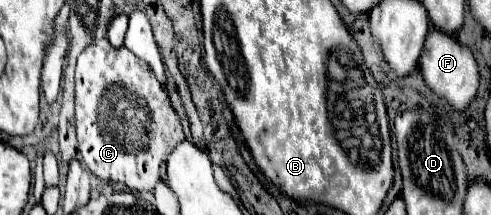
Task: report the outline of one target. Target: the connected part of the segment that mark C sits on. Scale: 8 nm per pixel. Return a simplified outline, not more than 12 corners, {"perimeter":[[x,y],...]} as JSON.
{"perimeter":[[107,40],[75,72],[83,162],[153,192],[185,140],[169,90]]}

